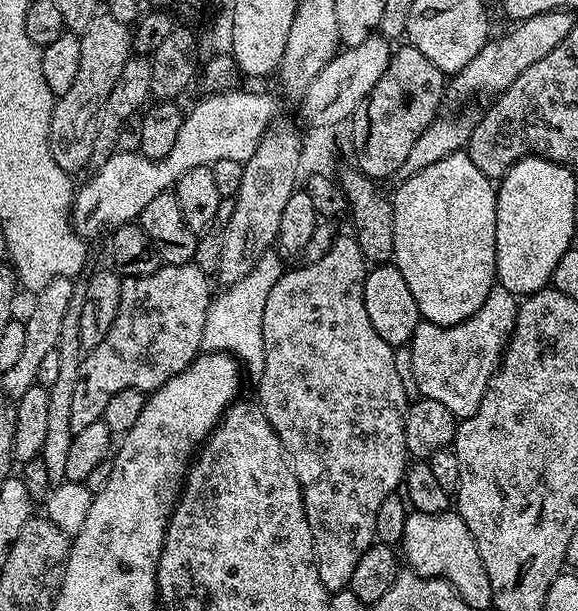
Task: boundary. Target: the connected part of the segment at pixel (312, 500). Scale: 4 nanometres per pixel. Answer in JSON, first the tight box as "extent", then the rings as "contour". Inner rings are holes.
{"extent":[257,237,409,592],"contour":[[[336,237],[321,260],[300,265],[296,270],[288,269],[284,272],[277,280],[277,284],[273,284],[273,288],[269,292],[269,300],[265,300],[265,316],[263,317],[265,372],[261,372],[261,380],[257,383],[257,390],[259,390],[257,402],[262,406],[263,415],[269,420],[273,432],[277,432],[283,450],[297,476],[299,487],[303,489],[305,516],[309,520],[309,528],[313,532],[317,572],[321,576],[321,584],[325,584],[328,592],[334,592],[350,587],[353,568],[357,568],[357,560],[361,560],[361,556],[365,556],[365,552],[376,541],[375,517],[377,508],[381,508],[381,500],[385,500],[385,496],[396,493],[404,485],[409,455],[405,448],[403,416],[409,405],[409,399],[401,384],[401,376],[397,376],[395,350],[385,340],[381,340],[381,336],[377,336],[377,331],[373,329],[373,324],[369,324],[369,312],[365,312],[365,300],[363,299],[363,285],[369,263],[364,258],[355,237]]]}

